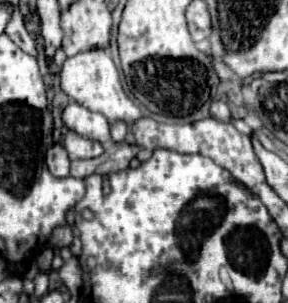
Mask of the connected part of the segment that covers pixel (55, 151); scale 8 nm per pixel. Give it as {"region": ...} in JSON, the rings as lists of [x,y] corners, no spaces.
{"region":[[[59,143],[51,145],[51,147],[47,149],[45,163],[47,163],[49,171],[51,171],[55,177],[67,177],[67,175],[69,175],[71,159],[69,159],[67,151],[63,149],[63,145],[59,145]]]}

